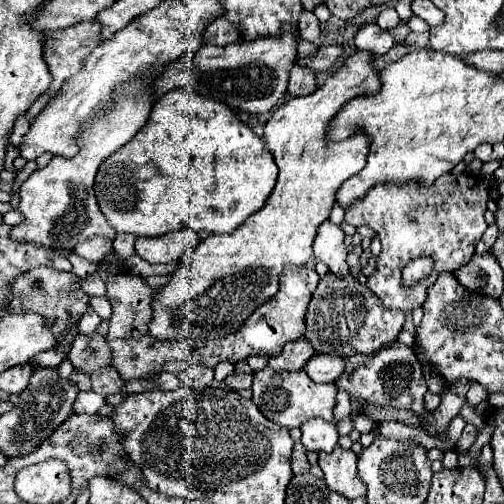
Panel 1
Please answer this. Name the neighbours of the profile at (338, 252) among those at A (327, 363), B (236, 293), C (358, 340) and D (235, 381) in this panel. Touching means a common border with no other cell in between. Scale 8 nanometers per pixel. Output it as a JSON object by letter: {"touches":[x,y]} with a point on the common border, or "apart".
{"A":"apart","B":{"touches":[315,236]},"C":{"touches":[337,275]},"D":"apart"}

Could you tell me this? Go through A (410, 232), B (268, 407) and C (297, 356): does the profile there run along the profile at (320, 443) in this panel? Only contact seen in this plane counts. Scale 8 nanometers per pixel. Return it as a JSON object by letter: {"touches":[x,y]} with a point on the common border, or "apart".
{"A":"apart","B":{"touches":[316,417]},"C":"apart"}

